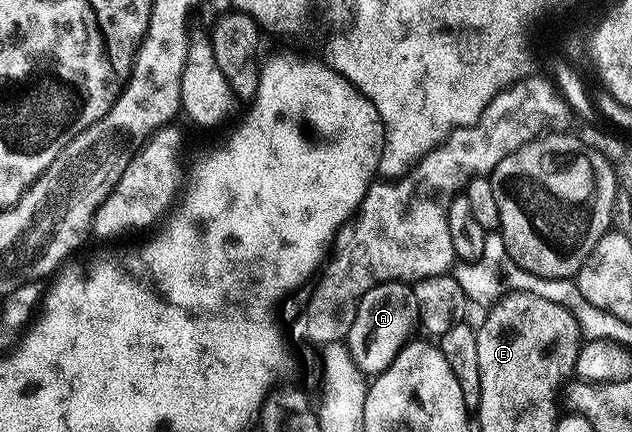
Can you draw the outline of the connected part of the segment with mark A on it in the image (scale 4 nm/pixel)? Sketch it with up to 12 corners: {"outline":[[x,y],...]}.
{"outline":[[379,283],[356,304],[346,340],[381,375],[413,338],[414,286]]}

